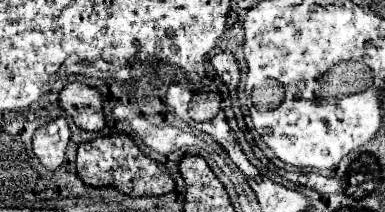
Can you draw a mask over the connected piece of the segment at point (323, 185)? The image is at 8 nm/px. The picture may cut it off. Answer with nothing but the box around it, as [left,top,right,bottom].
[304,173,346,193]

